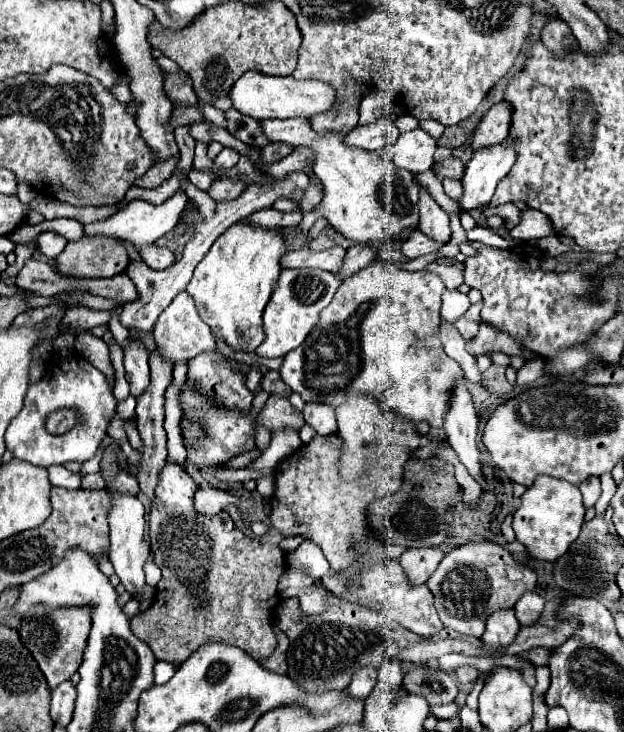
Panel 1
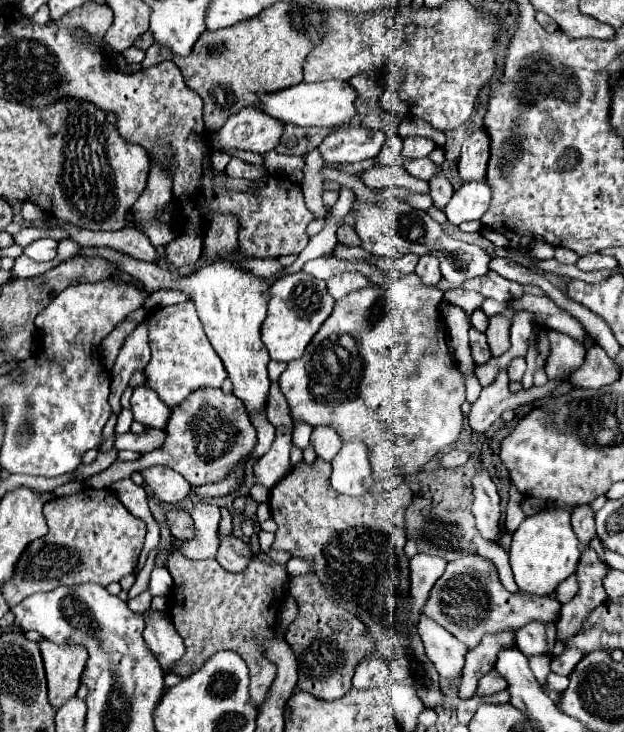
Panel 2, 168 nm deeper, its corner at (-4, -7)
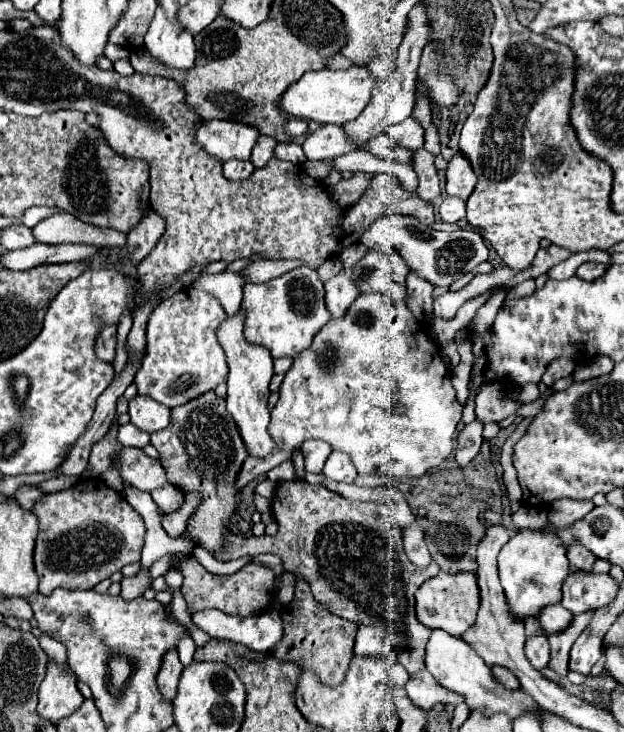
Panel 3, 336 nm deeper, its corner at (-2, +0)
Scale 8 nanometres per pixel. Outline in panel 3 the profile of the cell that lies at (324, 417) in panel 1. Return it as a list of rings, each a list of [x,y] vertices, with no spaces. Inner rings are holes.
[[[307,439],[301,445],[301,451],[305,455],[305,469],[311,473],[321,473],[327,457],[331,455],[331,447],[325,445],[323,439]]]

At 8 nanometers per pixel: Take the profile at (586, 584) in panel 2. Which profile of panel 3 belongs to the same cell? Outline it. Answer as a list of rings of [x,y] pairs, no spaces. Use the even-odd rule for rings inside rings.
[[[585,611],[579,615],[573,615],[573,621],[565,631],[551,633],[549,635],[549,645],[551,645],[551,661],[549,667],[557,671],[561,677],[567,675],[567,663],[569,663],[569,649],[573,641],[583,633],[583,629],[589,625],[593,617],[593,611]]]

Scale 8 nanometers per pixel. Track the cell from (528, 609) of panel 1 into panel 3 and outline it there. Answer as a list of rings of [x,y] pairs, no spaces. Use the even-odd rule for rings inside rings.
[[[537,633],[525,641],[525,655],[535,669],[543,669],[549,663],[549,643],[547,637]]]

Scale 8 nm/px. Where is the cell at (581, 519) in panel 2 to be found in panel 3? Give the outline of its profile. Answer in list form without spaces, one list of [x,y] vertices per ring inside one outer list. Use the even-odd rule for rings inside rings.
[[[573,541],[569,547],[567,547],[567,557],[569,557],[569,563],[573,569],[579,569],[579,571],[589,571],[593,561],[595,561],[595,555],[585,549],[579,541]]]

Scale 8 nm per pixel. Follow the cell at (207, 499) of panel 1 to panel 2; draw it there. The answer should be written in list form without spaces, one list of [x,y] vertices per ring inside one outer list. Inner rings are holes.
[[[201,500],[193,506],[191,518],[195,520],[197,538],[183,544],[181,552],[185,558],[201,560],[201,558],[213,558],[217,552],[217,530],[219,530],[219,508],[211,504],[209,500]]]

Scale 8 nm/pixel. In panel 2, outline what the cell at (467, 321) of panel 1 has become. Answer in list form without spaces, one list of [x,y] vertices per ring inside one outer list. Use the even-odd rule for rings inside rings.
[[[475,328],[469,330],[469,338],[471,338],[471,354],[473,354],[473,360],[475,364],[485,364],[491,360],[491,350],[489,350],[489,344],[485,340],[485,334],[483,332],[477,332]]]

